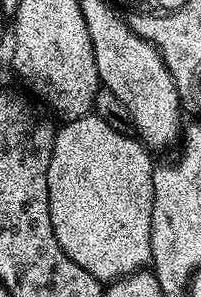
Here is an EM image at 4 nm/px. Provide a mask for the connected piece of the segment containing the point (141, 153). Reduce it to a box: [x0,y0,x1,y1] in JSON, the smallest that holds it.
[48,113,156,281]

